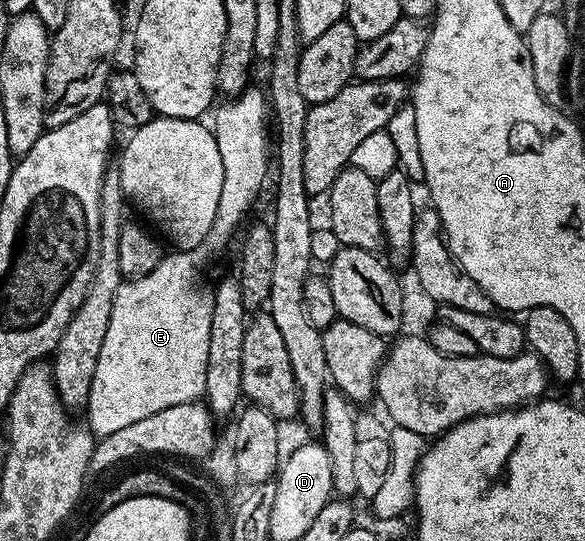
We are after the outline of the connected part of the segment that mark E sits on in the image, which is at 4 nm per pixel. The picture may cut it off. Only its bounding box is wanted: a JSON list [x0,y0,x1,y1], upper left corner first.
[86,87,270,438]

